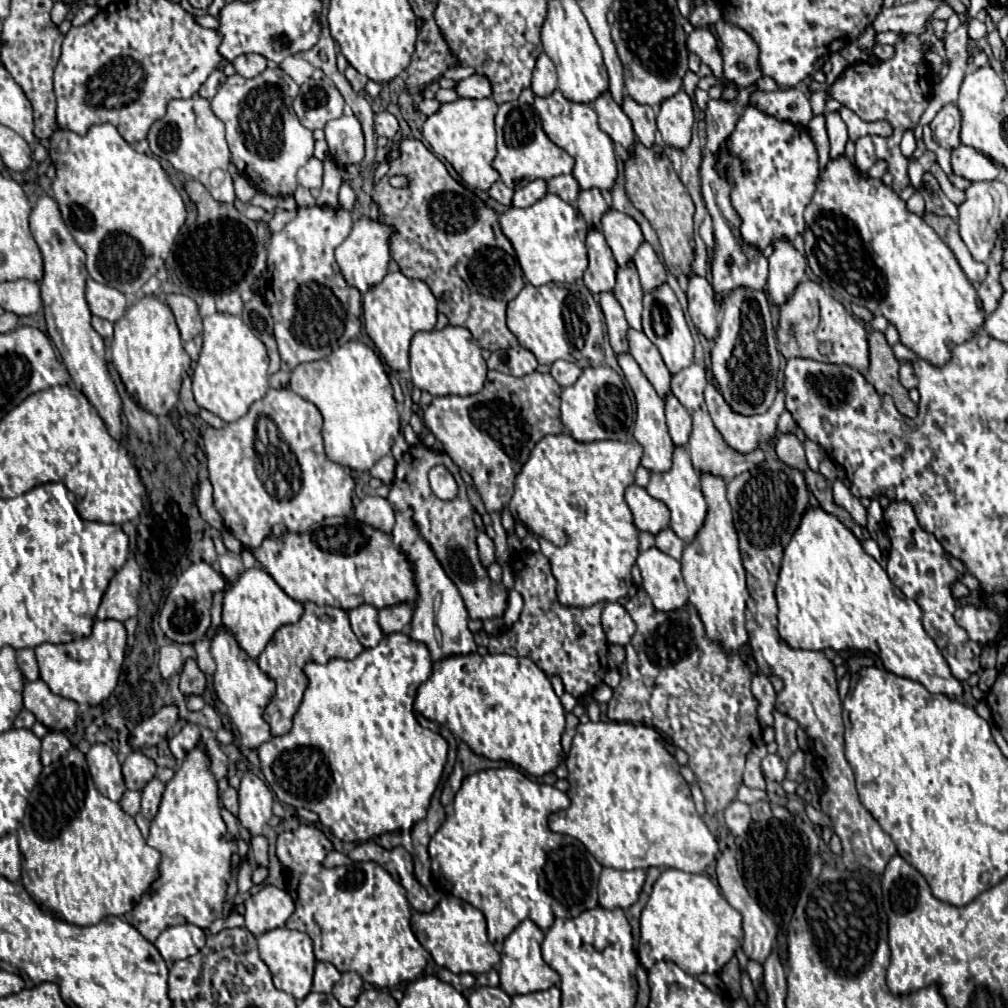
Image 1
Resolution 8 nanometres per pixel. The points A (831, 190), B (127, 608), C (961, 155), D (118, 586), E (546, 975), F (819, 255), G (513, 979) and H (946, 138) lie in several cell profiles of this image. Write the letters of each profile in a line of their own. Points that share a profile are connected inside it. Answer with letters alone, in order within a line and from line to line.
A F
B D
C
E G
H

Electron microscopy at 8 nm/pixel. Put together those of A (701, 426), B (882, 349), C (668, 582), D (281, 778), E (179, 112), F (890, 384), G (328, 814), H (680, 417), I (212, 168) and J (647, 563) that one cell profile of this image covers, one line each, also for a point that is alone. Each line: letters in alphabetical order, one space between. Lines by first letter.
A
B F
C J
D G
E I
H

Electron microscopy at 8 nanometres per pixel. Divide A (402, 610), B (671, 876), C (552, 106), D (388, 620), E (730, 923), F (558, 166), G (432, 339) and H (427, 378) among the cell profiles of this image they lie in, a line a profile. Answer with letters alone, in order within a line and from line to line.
A D
B E
C
F
G H

